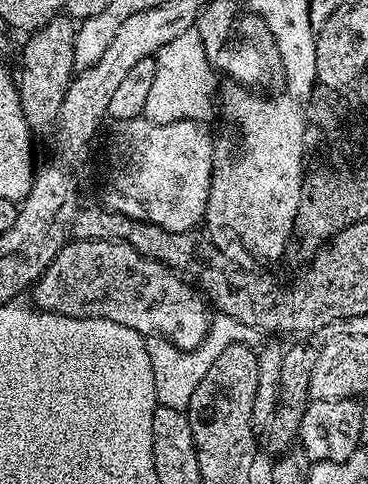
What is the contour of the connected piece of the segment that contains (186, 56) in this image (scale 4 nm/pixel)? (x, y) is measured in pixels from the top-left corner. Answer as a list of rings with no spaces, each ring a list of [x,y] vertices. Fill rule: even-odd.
[[[196,29],[175,36],[169,46],[164,46],[155,56],[155,80],[151,84],[151,93],[147,96],[144,117],[159,124],[172,122],[200,122],[215,114],[215,103],[219,98],[218,71],[214,69],[214,59],[205,50],[203,40]]]

